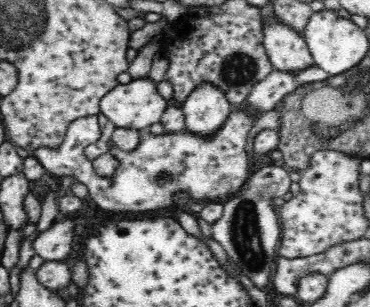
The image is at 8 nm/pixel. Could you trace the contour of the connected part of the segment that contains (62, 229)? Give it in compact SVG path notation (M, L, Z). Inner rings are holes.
M71 219L55 222L32 242L36 254L45 261L69 259L73 244L75 244L75 221Z

